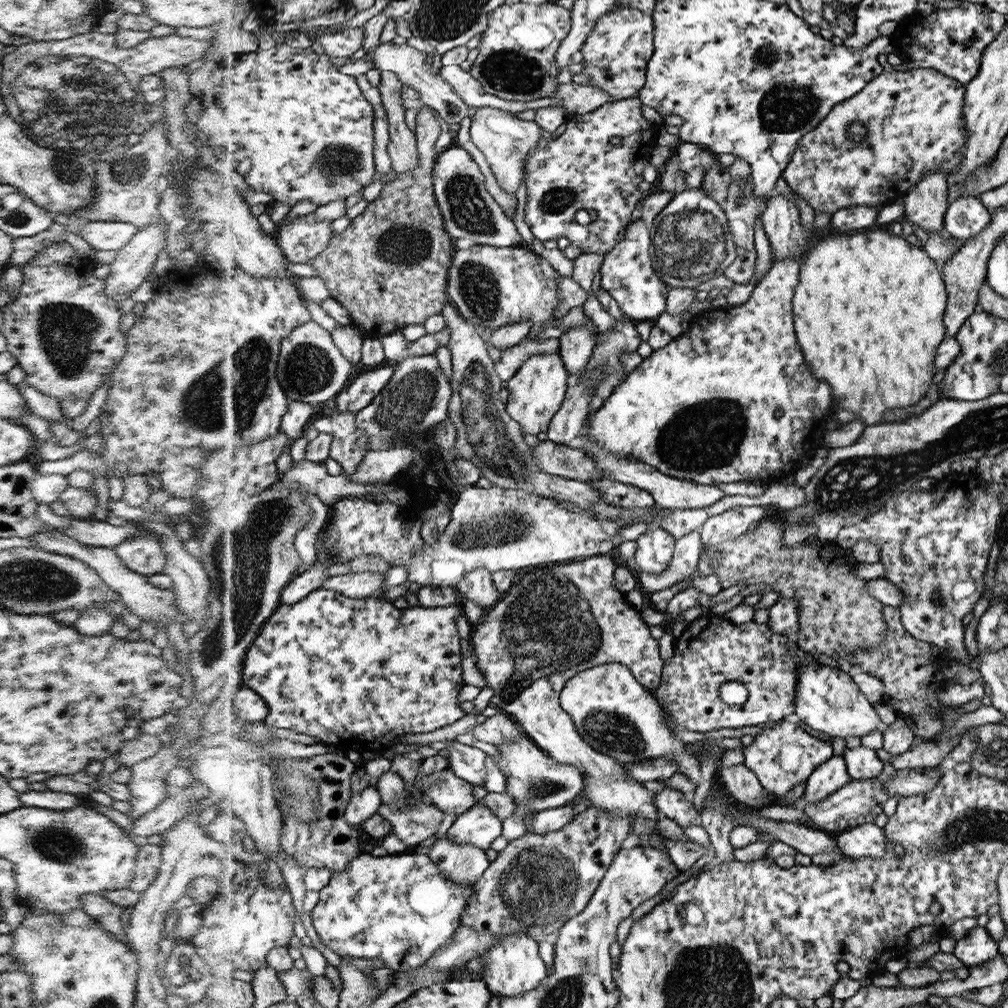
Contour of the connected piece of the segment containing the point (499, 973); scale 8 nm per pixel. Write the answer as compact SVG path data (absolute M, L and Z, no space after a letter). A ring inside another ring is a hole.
M515 931L514 934L501 938L478 959L483 962L481 979L487 983L493 997L514 998L526 995L530 990L538 988L547 977L546 966L538 955L538 943L523 931Z

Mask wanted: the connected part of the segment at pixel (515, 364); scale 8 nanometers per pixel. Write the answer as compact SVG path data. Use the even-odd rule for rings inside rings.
M524 338L518 344L502 350L500 359L495 363L496 374L500 380L509 381L528 358L556 351L558 346L559 340L556 338L550 338L548 341Z

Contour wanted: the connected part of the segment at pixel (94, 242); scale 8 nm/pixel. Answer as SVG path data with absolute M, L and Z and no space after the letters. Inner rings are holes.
M90 221L86 229L79 234L97 250L119 251L124 248L132 237L137 233L138 228L135 224L112 221Z

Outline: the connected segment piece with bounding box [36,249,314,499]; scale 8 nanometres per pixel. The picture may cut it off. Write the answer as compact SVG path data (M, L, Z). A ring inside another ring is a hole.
M204 250L198 262L186 270L173 269L170 273L160 279L154 286L156 294L145 304L144 312L138 316L132 328L126 334L127 353L124 354L117 369L111 374L111 383L105 404L101 407L100 430L103 436L103 451L100 454L82 448L77 453L60 460L43 461L38 466L37 472L42 475L69 475L74 470L83 469L91 474L99 472L107 478L113 475L122 477L128 474L155 475L162 483L163 490L179 499L191 499L197 490L198 472L206 462L206 456L213 454L215 450L226 452L224 448L242 448L264 442L269 438L278 436L283 428L283 420L291 409L291 399L283 383L279 379L279 364L283 342L299 326L313 321L312 314L306 305L299 284L295 284L291 278L268 278L267 276L254 276L239 265L235 265L226 253L213 250Z

